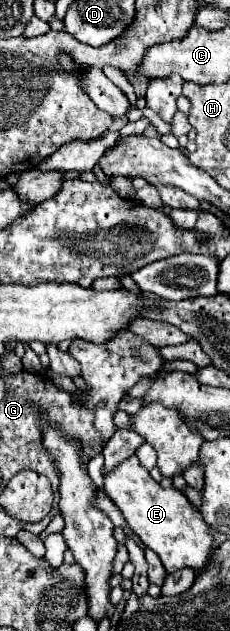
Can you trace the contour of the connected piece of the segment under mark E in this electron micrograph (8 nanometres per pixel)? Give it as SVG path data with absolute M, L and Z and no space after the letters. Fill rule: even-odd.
M135 455L133 459L127 459L127 463L121 463L115 471L111 471L111 475L105 473L103 491L123 511L129 527L139 535L141 543L159 555L163 567L169 573L183 567L191 567L193 571L207 569L213 559L213 533L209 525L181 491L163 489L149 475L149 471L139 465L139 459Z

